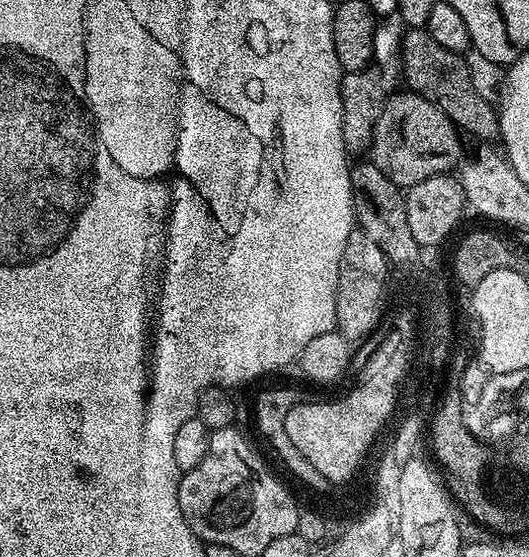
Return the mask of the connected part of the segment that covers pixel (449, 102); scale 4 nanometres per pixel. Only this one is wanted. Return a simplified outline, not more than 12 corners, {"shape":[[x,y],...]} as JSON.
{"shape":[[425,28],[402,39],[407,88],[488,145],[497,108],[465,58]]}

